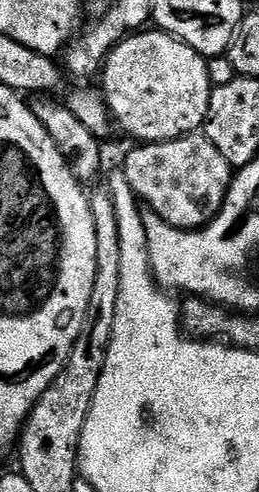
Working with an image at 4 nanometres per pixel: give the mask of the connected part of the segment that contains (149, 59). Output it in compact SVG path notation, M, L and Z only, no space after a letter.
M143 29L127 35L107 57L100 72L101 79L100 90L110 110L111 120L117 130L119 127L124 134L138 139L134 141L139 144L166 143L181 135L193 135L205 124L212 90L207 56L196 53L196 49L167 35L165 31Z

